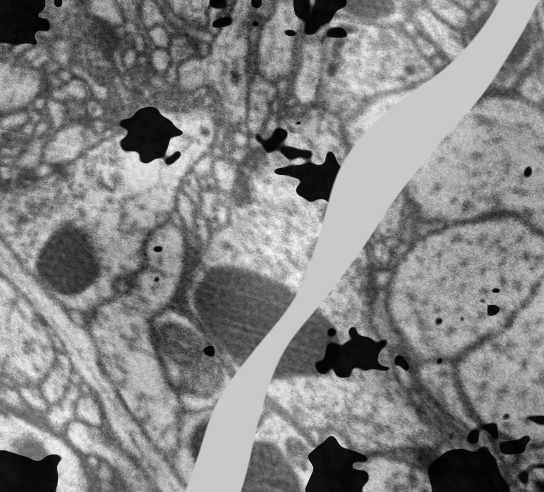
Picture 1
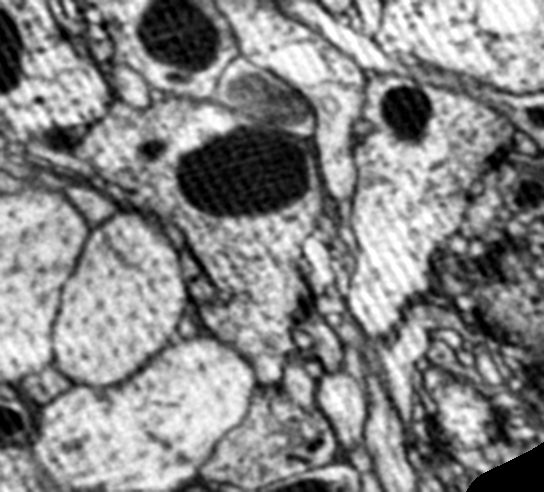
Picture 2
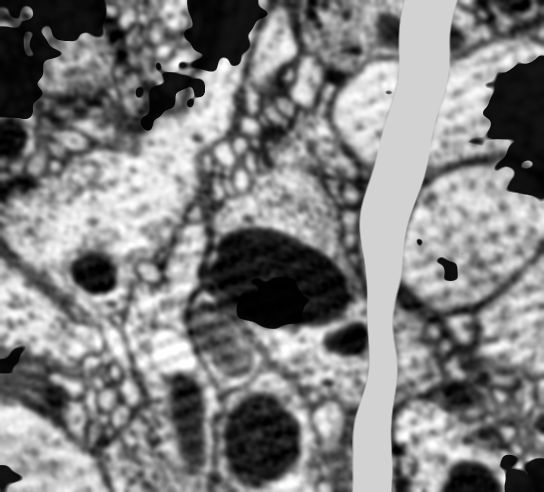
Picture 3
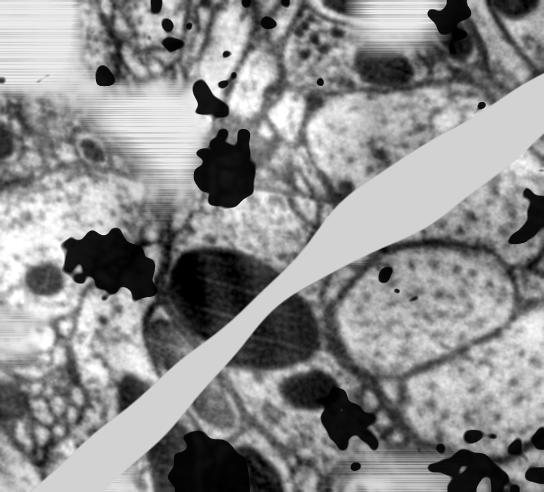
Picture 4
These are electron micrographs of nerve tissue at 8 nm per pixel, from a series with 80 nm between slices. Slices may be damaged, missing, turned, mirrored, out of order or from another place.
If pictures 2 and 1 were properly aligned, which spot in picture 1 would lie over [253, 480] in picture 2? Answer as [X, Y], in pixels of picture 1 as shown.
[396, 41]

